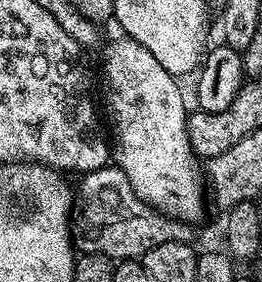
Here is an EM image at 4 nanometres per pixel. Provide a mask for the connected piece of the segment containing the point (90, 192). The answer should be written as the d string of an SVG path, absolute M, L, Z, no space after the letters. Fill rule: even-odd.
M107 165L81 176L82 195L86 198L86 208L82 216L77 216L76 227L82 230L86 239L99 239L102 244L96 247L97 254L107 255L115 261L134 261L148 249L164 245L168 241L190 243L191 224L181 223L148 205L132 189L128 177L116 165Z

